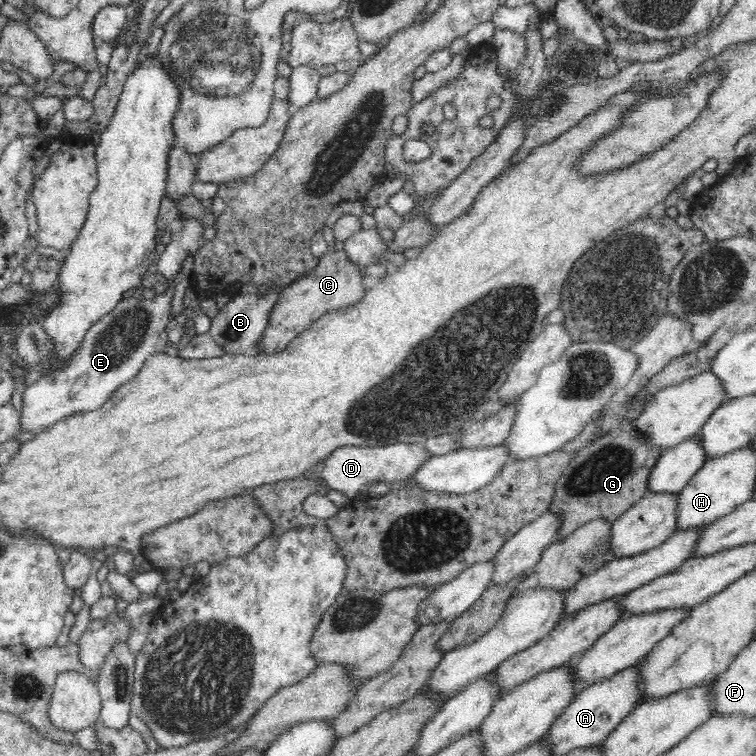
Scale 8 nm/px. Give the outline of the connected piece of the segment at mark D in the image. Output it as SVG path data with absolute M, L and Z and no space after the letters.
M396 443L373 447L343 446L332 451L324 460L320 476L332 490L344 493L351 500L367 484L384 482L393 487L404 486L404 482L412 478L430 458L434 458L434 455L422 443Z

